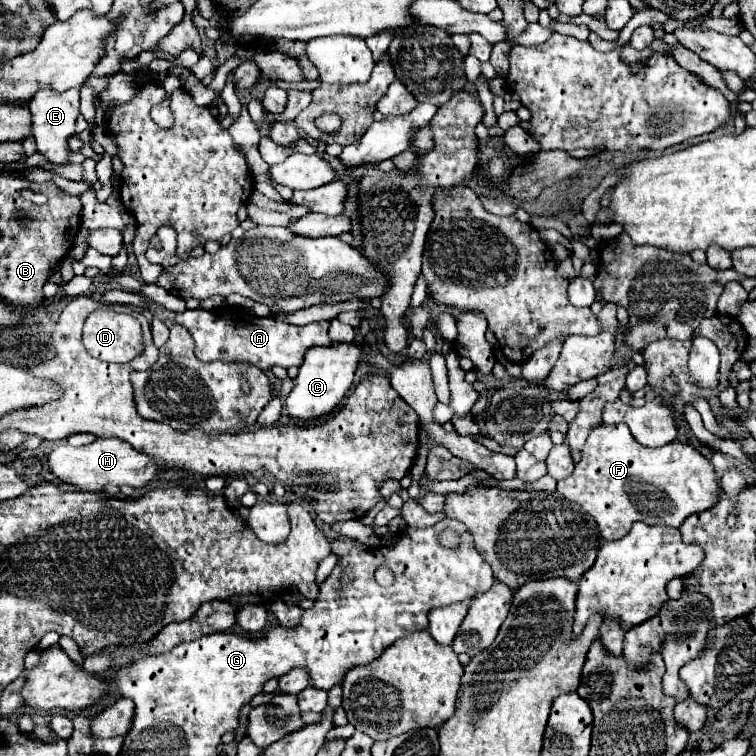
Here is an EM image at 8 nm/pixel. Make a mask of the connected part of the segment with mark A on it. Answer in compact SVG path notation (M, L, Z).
M222 308L222 310L184 310L176 314L176 322L182 324L196 342L196 356L200 362L244 362L256 366L260 370L270 370L274 366L290 368L300 366L308 348L312 346L328 346L328 320L312 322L306 326L294 326L272 316L258 318L246 310Z

